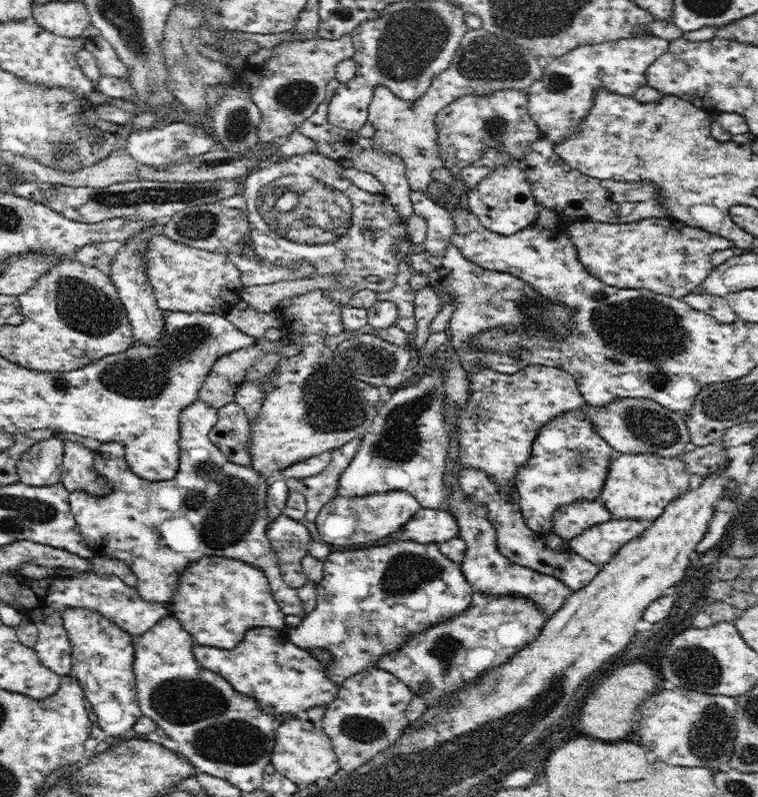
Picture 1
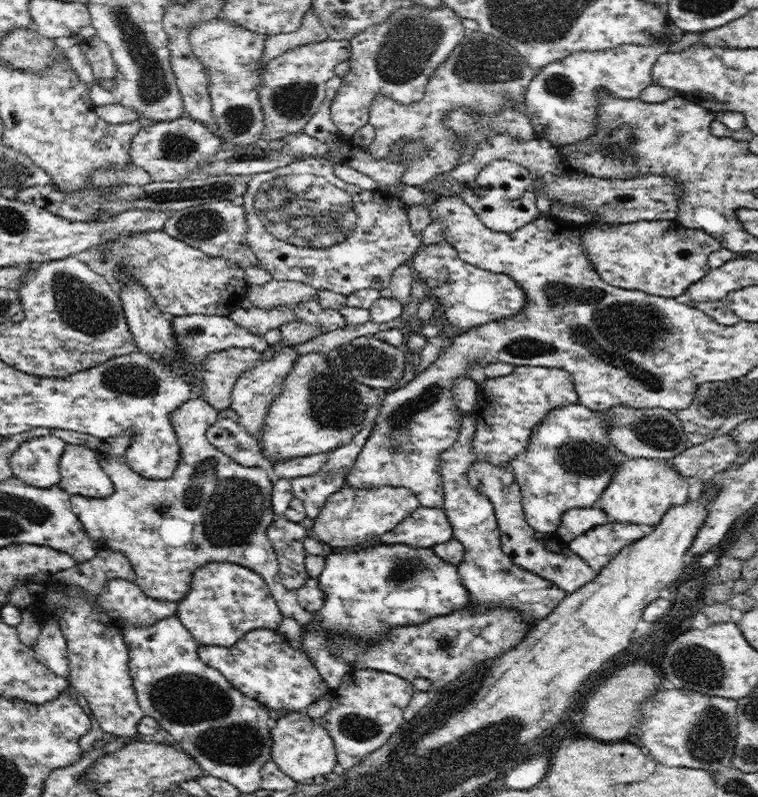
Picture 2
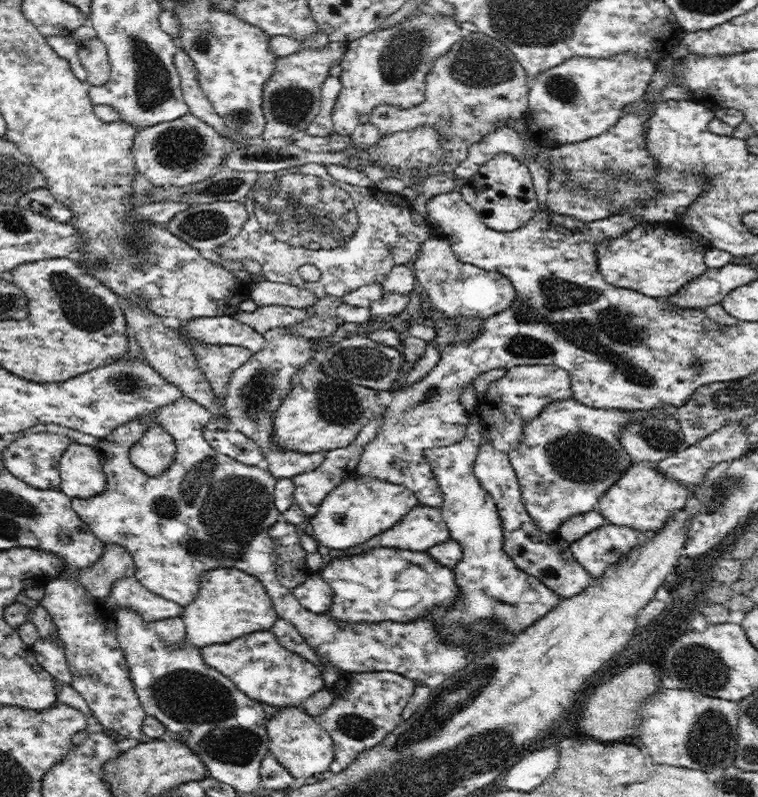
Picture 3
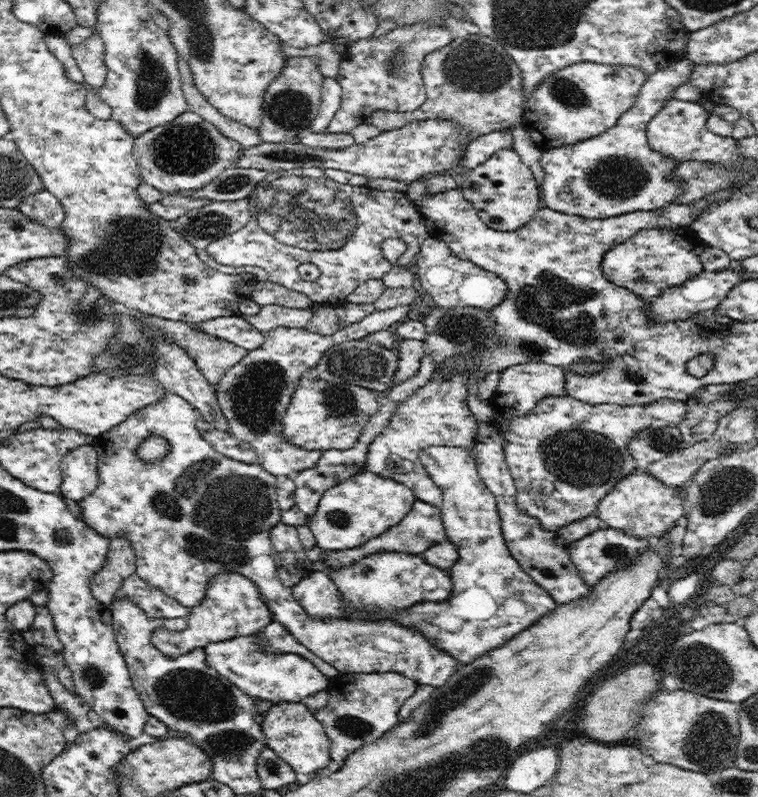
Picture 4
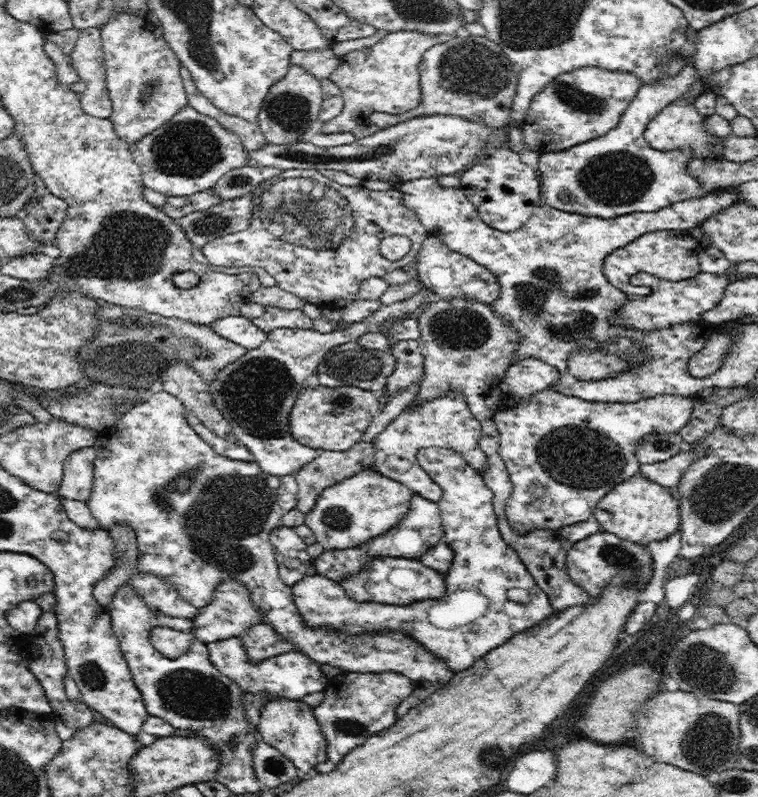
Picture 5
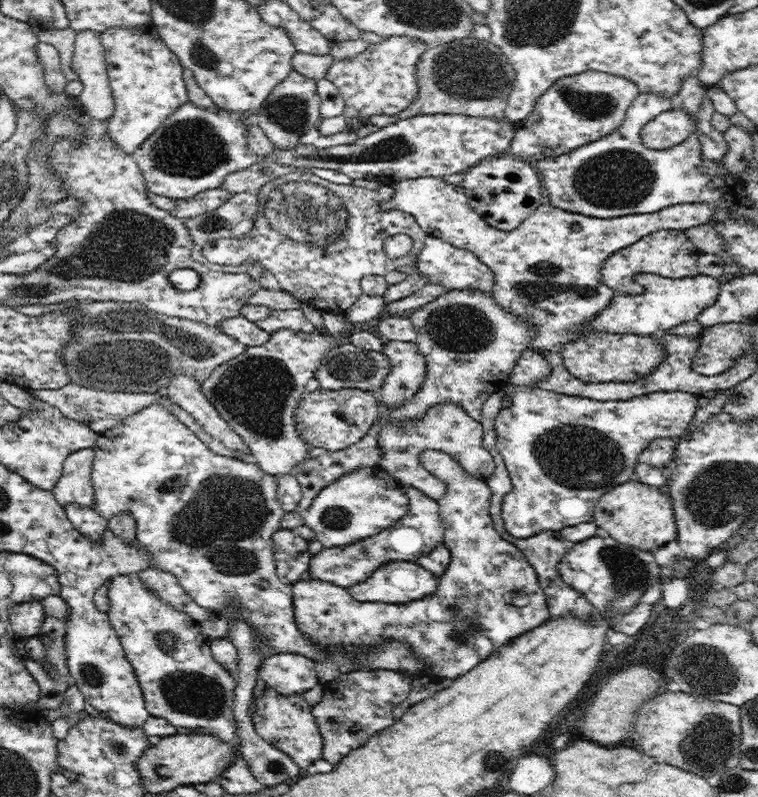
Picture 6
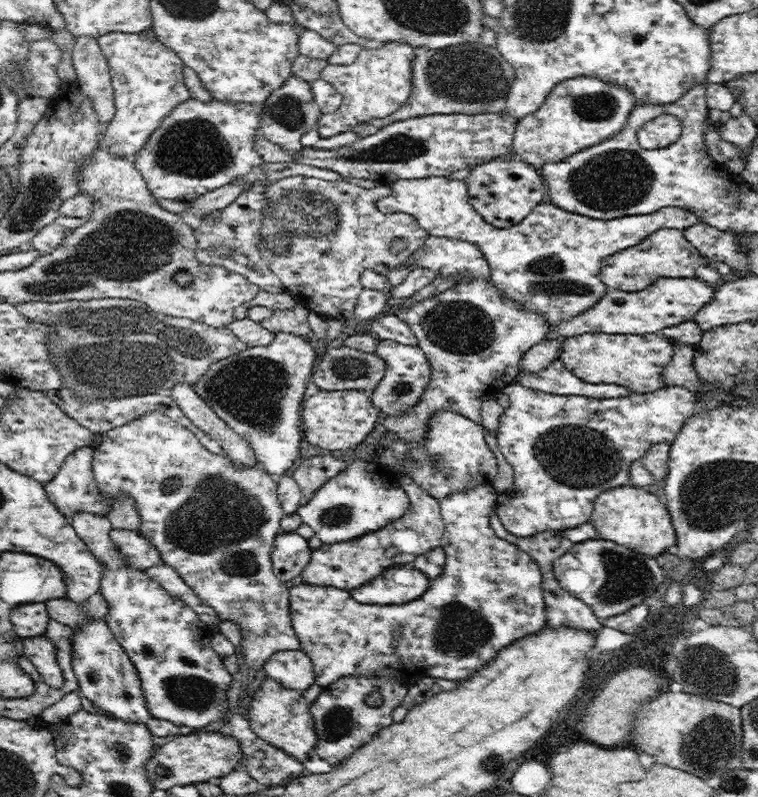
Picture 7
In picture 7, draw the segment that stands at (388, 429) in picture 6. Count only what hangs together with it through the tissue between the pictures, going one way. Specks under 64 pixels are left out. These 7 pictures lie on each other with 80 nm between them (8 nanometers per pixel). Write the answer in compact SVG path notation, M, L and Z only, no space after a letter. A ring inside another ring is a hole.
M444 409L431 416L423 442L425 445L403 443L410 447L410 459L416 459L416 464L404 464L400 470L394 470L400 479L409 479L420 485L438 501L456 491L493 486L498 476L498 460L487 444L484 427L454 411Z

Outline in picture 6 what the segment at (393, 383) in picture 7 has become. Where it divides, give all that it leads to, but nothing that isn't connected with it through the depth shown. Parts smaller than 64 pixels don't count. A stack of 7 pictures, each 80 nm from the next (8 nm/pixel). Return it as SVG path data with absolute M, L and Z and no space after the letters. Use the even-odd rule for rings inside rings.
M385 341L382 353L390 359L390 372L375 394L382 410L396 410L416 394L427 366L417 341Z

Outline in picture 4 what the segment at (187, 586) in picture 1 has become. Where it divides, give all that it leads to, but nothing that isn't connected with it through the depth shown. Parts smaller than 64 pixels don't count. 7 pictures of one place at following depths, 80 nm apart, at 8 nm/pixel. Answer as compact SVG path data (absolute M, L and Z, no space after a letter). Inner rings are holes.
M221 572L211 576L204 600L193 606L186 615L187 625L182 632L170 632L164 628L157 628L152 632L150 641L154 647L167 657L177 658L192 649L204 648L210 643L234 639L239 636L256 635L260 628L272 622L270 609L264 600L260 599L258 588L248 577L234 572Z

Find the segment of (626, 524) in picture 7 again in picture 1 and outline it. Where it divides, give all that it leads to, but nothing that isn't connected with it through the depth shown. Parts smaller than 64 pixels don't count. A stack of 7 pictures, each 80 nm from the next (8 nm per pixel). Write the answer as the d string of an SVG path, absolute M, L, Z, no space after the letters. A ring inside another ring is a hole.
M615 453L610 464L610 472L604 484L601 495L604 507L610 512L611 519L644 520L652 523L663 513L671 500L686 496L690 489L690 475L687 472L684 460L677 457L662 457L661 454L622 454Z

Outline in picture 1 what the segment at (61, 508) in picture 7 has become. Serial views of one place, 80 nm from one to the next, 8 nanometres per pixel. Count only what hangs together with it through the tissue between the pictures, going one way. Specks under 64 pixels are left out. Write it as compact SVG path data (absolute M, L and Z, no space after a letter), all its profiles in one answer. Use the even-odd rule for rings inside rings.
M71 440L63 441L63 464L61 465L61 482L71 493L77 490L104 496L112 486L96 473L96 462L93 451L82 443Z

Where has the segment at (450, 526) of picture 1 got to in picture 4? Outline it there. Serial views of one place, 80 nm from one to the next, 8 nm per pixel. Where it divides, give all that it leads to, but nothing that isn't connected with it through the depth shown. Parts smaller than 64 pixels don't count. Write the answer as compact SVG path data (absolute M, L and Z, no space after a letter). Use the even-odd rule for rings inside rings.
M418 498L412 507L411 512L402 521L380 534L380 536L371 538L356 548L328 551L327 559L323 562L325 569L332 570L349 564L356 564L356 561L362 560L362 558L369 554L383 553L384 551L398 551L420 555L431 546L447 539L446 529L441 520L440 507L428 504Z

